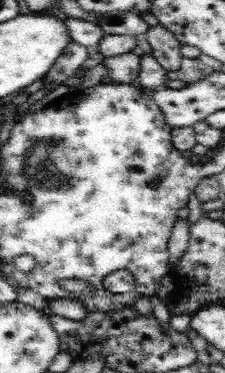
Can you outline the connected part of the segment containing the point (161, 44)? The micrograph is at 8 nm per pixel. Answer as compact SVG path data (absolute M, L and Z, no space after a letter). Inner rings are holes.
M159 24L148 30L146 40L150 44L151 55L162 68L165 70L178 69L182 58L180 48L182 48L183 44L180 44Z

